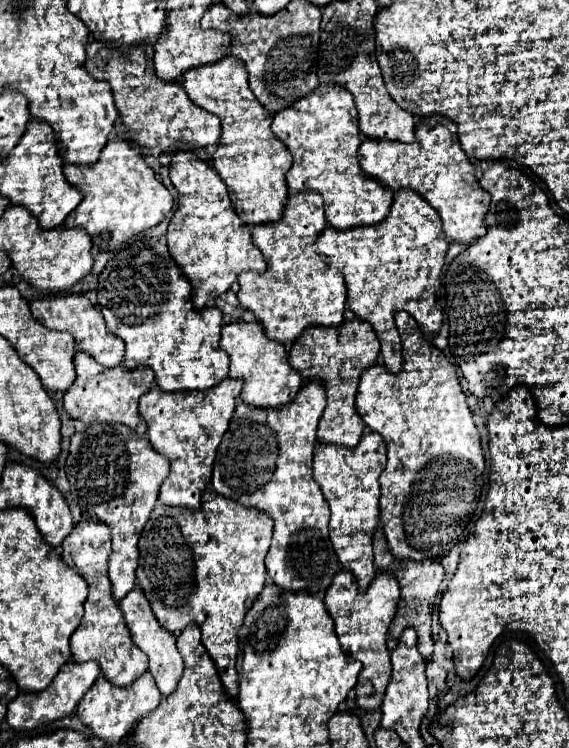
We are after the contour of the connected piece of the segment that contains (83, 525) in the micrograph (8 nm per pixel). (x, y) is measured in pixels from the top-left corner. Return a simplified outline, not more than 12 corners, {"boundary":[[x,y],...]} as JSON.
{"boundary":[[82,520],[62,560],[88,582],[70,638],[116,686],[148,670],[108,582],[110,530]]}

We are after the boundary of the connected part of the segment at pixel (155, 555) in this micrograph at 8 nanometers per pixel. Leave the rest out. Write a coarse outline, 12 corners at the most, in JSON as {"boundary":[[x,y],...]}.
{"boundary":[[206,490],[156,504],[138,584],[172,634],[202,628],[238,696],[238,628],[272,518]]}

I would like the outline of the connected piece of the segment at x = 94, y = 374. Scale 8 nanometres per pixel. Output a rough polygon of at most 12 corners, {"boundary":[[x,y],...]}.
{"boundary":[[76,352],[64,410],[84,424],[122,422],[146,434],[138,400],[150,366],[104,368]]}

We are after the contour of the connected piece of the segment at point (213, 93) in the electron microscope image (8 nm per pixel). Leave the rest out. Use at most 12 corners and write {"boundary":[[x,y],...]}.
{"boundary":[[228,54],[186,70],[222,120],[212,166],[248,226],[276,222],[292,154]]}

